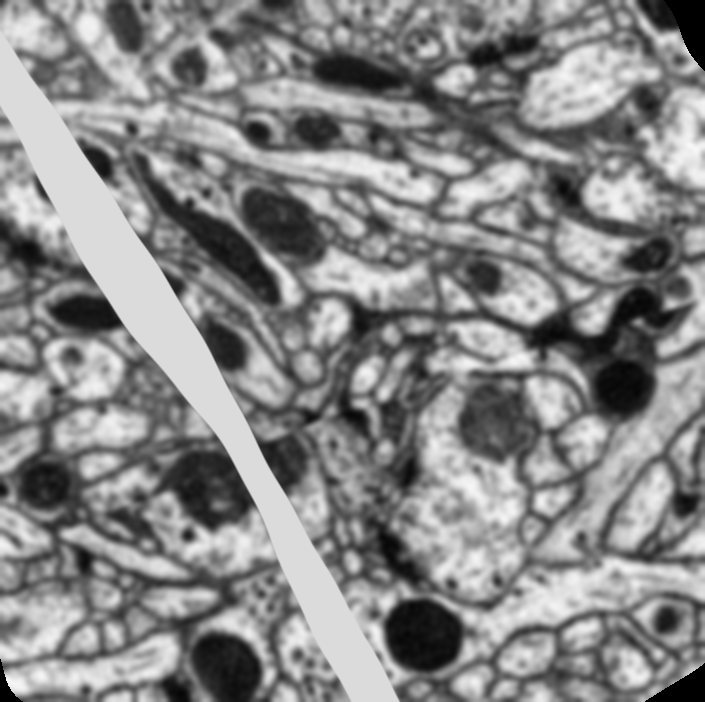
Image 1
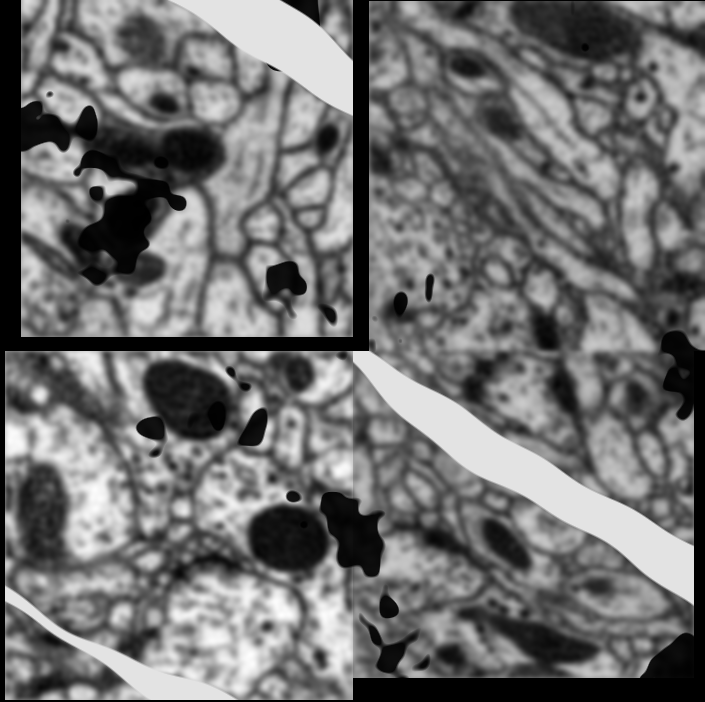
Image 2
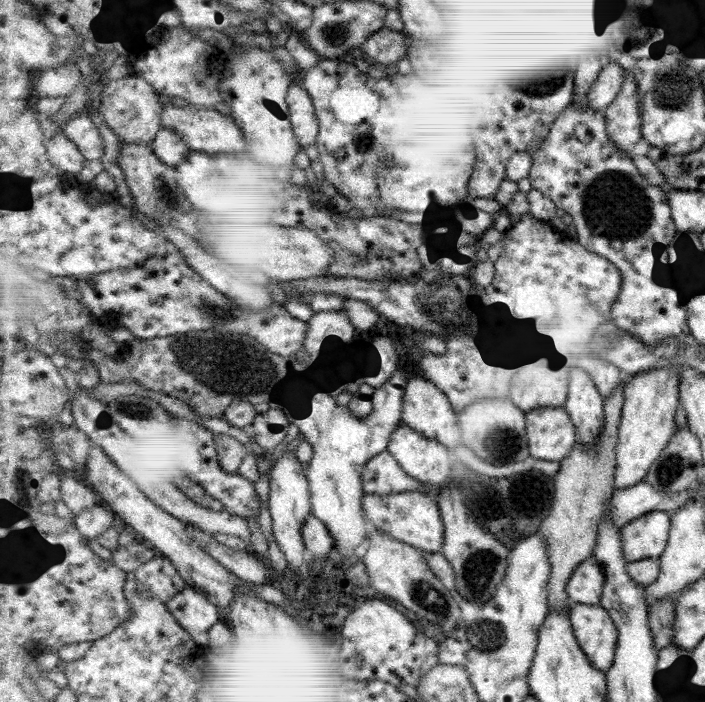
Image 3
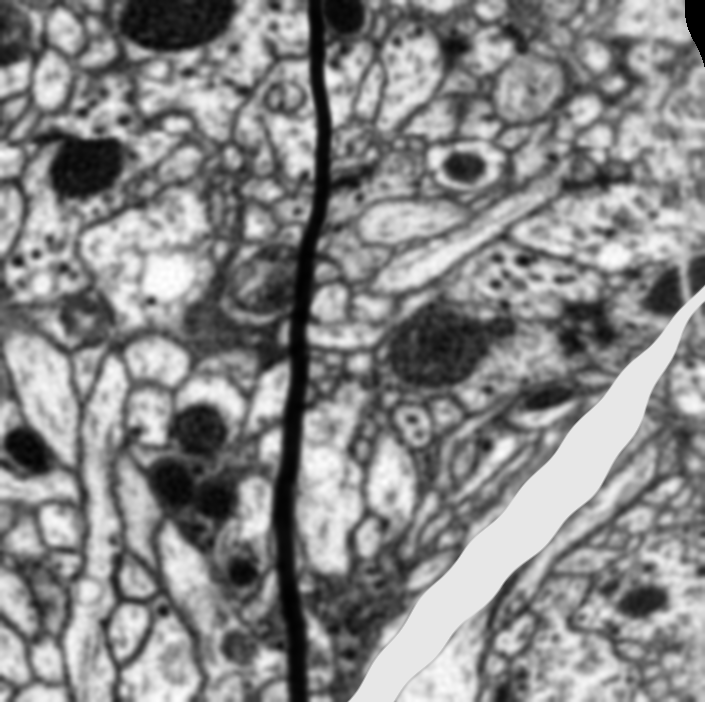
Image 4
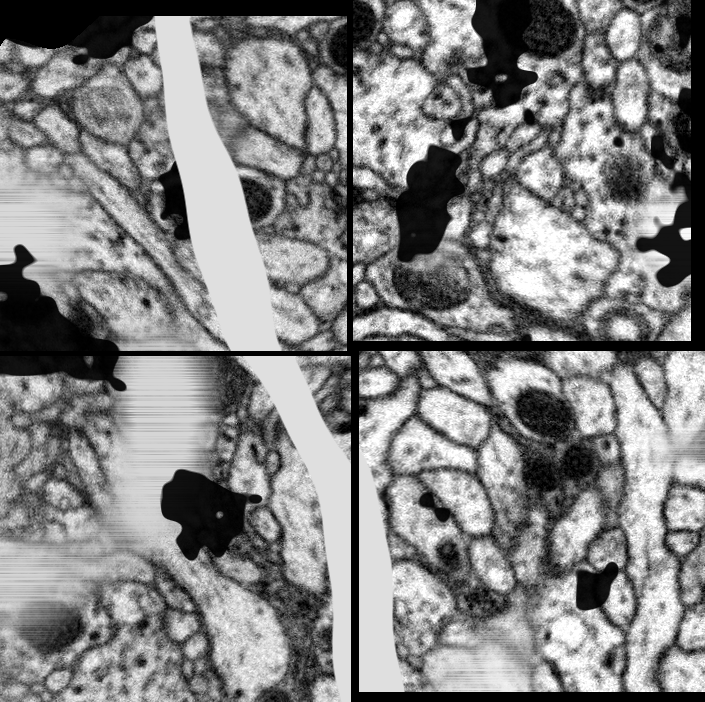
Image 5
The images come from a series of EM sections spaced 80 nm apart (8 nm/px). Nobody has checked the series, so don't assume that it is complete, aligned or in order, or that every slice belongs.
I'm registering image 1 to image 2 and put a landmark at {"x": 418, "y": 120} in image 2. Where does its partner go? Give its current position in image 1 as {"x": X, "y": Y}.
{"x": 270, "y": 65}

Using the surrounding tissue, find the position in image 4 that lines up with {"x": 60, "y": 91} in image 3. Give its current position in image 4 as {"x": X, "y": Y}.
{"x": 598, "y": 74}

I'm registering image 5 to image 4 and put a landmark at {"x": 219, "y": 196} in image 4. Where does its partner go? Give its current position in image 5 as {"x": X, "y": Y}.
{"x": 494, "y": 206}

